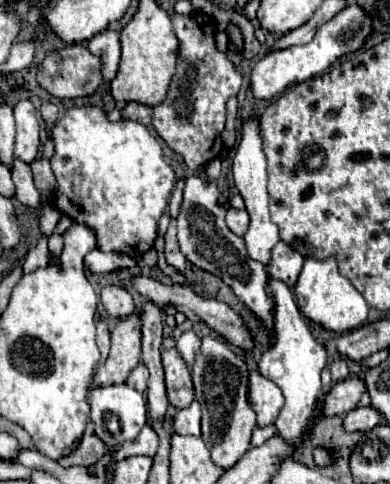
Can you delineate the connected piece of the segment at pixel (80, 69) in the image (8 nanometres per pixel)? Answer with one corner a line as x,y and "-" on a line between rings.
67,45
43,59
37,71
37,83
59,99
89,97
103,85
103,63
85,45

